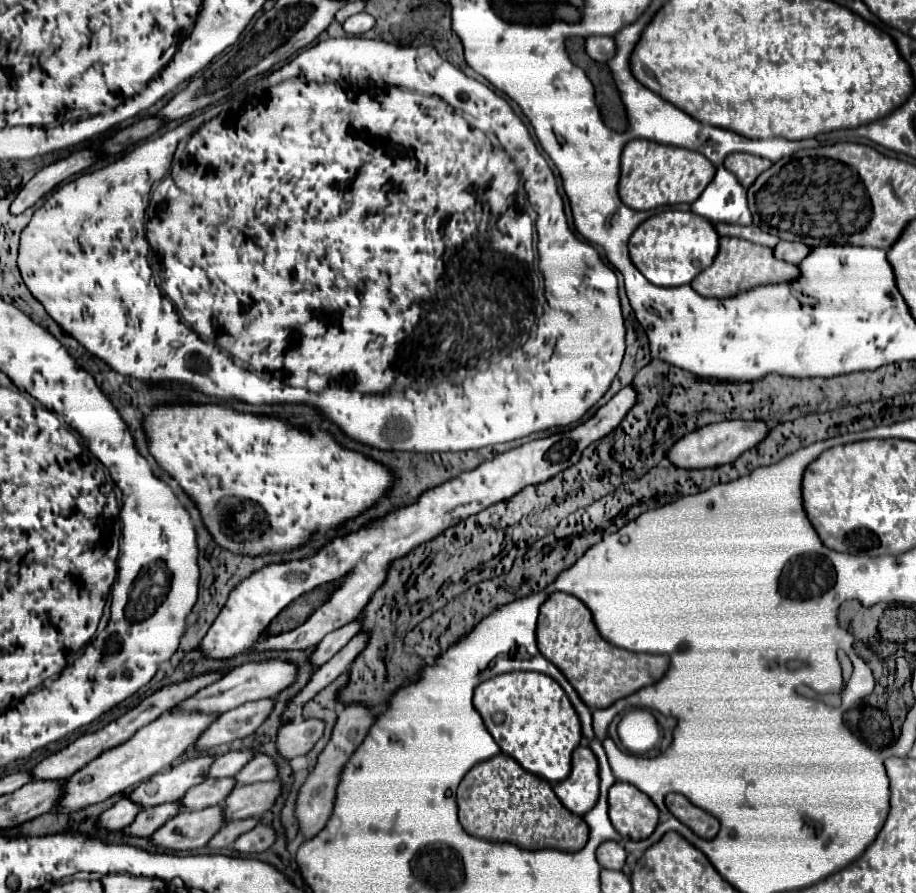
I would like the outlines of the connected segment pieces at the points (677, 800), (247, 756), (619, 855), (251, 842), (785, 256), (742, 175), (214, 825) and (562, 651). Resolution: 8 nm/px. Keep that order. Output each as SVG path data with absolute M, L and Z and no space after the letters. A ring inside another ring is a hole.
M669 793L665 797L665 805L669 807L669 811L681 821L685 823L693 833L697 833L703 839L713 839L719 831L719 821L703 811L701 807L693 805L685 795L681 793Z
M237 749L237 751L229 751L221 757L215 759L215 763L211 765L209 777L229 777L229 775L237 775L239 769L243 769L243 765L247 761L251 761L255 757L255 749Z
M605 841L597 849L597 861L603 869L623 869L625 855L625 849L617 841Z
M261 823L261 825L257 825L255 829L243 833L243 835L235 841L233 849L237 849L237 851L243 853L243 855L261 853L261 851L267 851L267 849L275 843L275 839L277 839L277 831L275 831L271 825Z
M779 241L779 245L777 245L773 251L775 251L775 257L777 257L777 259L787 261L787 263L793 263L793 265L799 265L799 263L811 253L811 247L805 245L805 243Z
M731 153L725 159L725 167L739 179L739 183L743 187L751 187L755 183L755 179L759 177L759 173L773 167L773 163L769 159L755 157L749 153Z
M221 805L205 807L201 811L185 811L157 829L151 839L159 847L171 851L193 851L205 847L225 823L227 815Z
M553 593L553 597L543 603L537 621L537 645L539 651L567 677L589 709L609 707L615 701L637 693L637 689L659 681L669 669L667 655L631 653L605 641L599 635L587 605L569 593Z

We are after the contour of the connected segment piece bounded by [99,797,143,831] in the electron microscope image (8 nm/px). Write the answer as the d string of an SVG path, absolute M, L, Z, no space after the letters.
M123 797L119 799L111 809L107 809L101 819L99 819L99 825L109 829L109 831L115 831L115 829L121 829L121 827L127 827L135 821L135 817L143 811L141 805L137 805L135 801L131 801L129 797Z

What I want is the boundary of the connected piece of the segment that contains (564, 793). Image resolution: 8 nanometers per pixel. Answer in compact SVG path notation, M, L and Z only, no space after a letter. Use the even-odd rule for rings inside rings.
M577 747L573 753L571 773L565 781L555 783L555 795L575 815L585 815L599 797L597 757L589 747Z

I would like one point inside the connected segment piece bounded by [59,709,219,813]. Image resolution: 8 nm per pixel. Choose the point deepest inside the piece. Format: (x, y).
(153, 748)

